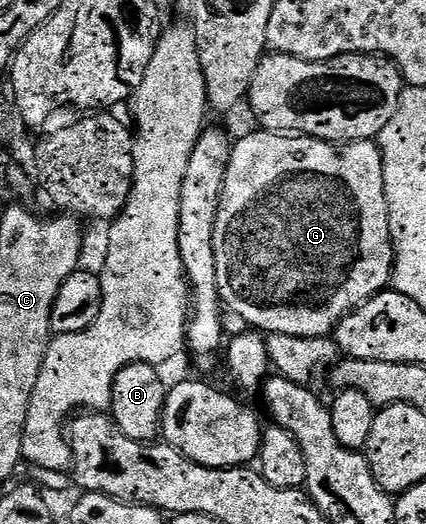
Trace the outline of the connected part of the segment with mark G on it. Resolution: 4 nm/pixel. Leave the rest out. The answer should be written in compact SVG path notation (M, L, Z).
M254 130L248 136L243 136L234 141L231 157L229 158L229 170L225 174L225 186L221 194L221 206L217 210L217 222L213 230L213 254L217 257L217 290L219 299L224 305L227 304L244 320L245 325L258 330L263 334L276 332L277 334L293 334L301 338L321 338L331 336L335 328L352 312L354 308L360 308L369 298L373 298L379 292L384 291L391 284L391 272L395 269L395 247L391 241L391 227L389 226L389 210L385 202L385 174L383 173L383 153L379 150L378 143L370 140L353 140L349 144L330 144L328 140L314 140L311 136L298 134L280 134L266 130Z

